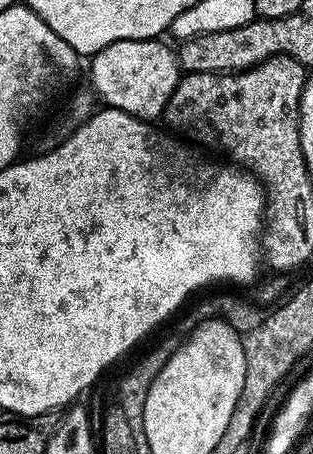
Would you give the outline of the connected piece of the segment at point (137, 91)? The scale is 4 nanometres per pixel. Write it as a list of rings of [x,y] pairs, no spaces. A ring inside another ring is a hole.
[[[154,38],[152,40],[124,40],[123,42],[111,42],[111,46],[103,46],[103,50],[93,53],[89,64],[89,80],[96,99],[102,105],[110,108],[118,108],[127,114],[137,116],[140,120],[153,122],[164,117],[165,107],[175,94],[175,86],[181,81],[183,75],[181,64],[177,61],[177,53],[171,47],[164,44],[164,39]]]

